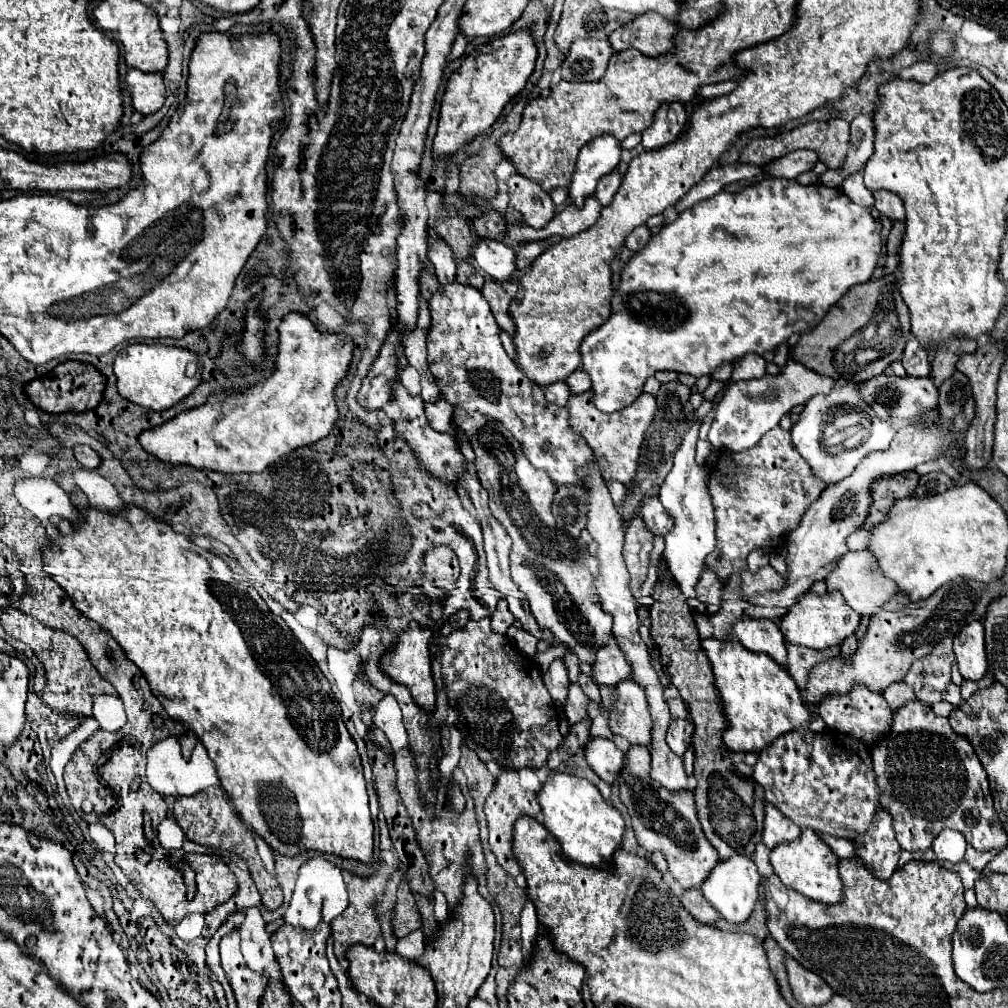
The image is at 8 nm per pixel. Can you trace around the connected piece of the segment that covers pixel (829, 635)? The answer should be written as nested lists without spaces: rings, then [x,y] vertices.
[[[806,591],[798,597],[798,601],[790,607],[786,617],[780,621],[780,631],[786,641],[796,645],[806,645],[812,649],[826,649],[830,645],[842,643],[848,635],[852,635],[860,625],[860,615],[842,601],[838,591],[818,595],[814,591]]]

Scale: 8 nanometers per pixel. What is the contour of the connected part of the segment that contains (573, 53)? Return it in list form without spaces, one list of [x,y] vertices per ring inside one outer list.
[[[576,39],[560,69],[566,81],[598,81],[606,73],[612,55],[608,39]]]

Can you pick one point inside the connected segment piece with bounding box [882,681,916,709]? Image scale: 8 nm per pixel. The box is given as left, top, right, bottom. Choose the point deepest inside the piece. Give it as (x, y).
(897, 694)

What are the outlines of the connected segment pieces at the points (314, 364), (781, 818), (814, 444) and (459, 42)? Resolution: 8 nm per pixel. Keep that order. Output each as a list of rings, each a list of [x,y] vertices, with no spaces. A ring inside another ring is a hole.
[[[288,313],[278,333],[278,355],[270,377],[240,393],[216,391],[204,405],[144,431],[142,447],[172,465],[190,463],[196,469],[222,473],[260,473],[278,457],[326,437],[338,419],[334,389],[348,371],[354,341],[344,333],[320,333],[302,313]]]
[[[764,803],[764,831],[762,831],[762,843],[768,849],[774,849],[778,843],[788,843],[798,839],[800,827],[794,825],[778,807],[772,803]]]
[[[846,383],[846,385],[840,385],[840,387],[832,387],[832,391],[828,395],[814,395],[804,411],[800,413],[800,419],[798,423],[792,427],[792,441],[794,441],[794,447],[800,451],[800,455],[810,463],[814,475],[818,475],[820,479],[826,479],[826,483],[838,483],[842,481],[844,477],[848,477],[856,465],[870,453],[874,451],[884,451],[890,447],[890,441],[894,439],[896,435],[896,427],[892,423],[892,429],[890,427],[878,427],[878,417],[874,417],[872,421],[872,429],[870,429],[870,437],[866,439],[866,443],[854,447],[854,449],[844,449],[844,447],[826,447],[826,441],[824,441],[824,433],[826,433],[826,415],[828,415],[828,403],[838,403],[840,405],[852,405],[852,401],[860,401],[860,393],[856,389],[854,383]]]
[[[458,33],[458,35],[454,37],[454,43],[452,43],[452,51],[450,51],[450,55],[448,55],[448,61],[454,61],[454,59],[462,57],[462,55],[464,55],[464,49],[466,49],[466,43],[468,43],[468,39]]]

